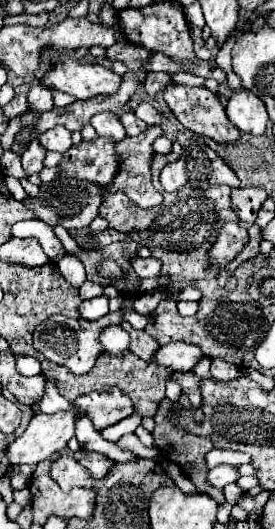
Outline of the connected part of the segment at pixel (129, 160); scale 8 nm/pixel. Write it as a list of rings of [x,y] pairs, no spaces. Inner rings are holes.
[[[150,127],[148,131],[140,133],[138,137],[126,137],[126,141],[120,141],[116,145],[116,153],[118,153],[118,161],[122,161],[118,173],[114,175],[114,181],[110,185],[104,185],[102,187],[102,197],[114,193],[114,191],[122,191],[126,193],[132,201],[140,203],[140,207],[154,207],[154,205],[160,205],[162,203],[162,193],[154,189],[152,185],[152,179],[150,179],[150,161],[154,157],[152,153],[152,143],[156,137],[162,135],[162,129],[160,127]]]

